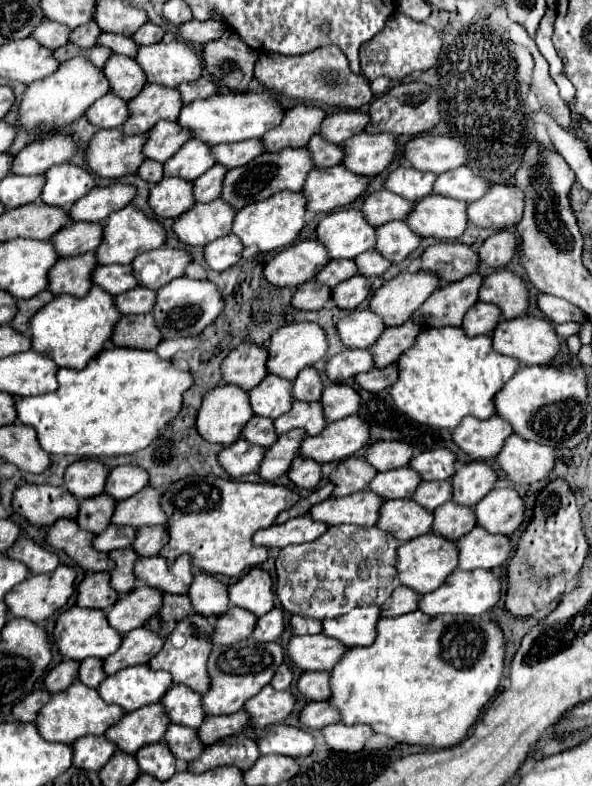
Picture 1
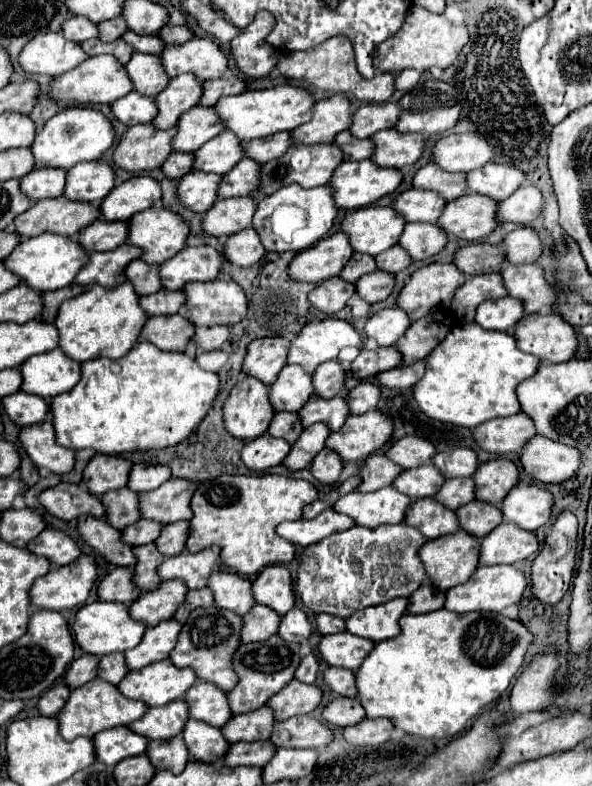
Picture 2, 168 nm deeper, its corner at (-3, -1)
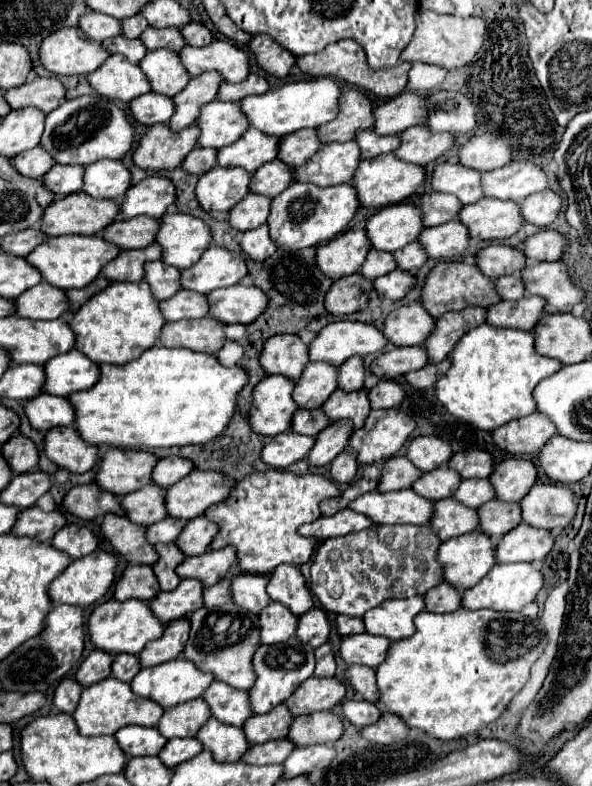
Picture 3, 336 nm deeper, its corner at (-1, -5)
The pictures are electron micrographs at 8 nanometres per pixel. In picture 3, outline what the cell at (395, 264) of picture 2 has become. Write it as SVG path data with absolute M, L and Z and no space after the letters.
M409 243L403 249L397 249L393 257L397 259L399 269L409 271L409 273L417 273L429 259L425 249L421 249L421 243Z

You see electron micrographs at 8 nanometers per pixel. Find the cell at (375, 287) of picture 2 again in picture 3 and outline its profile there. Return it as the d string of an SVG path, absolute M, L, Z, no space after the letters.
M395 269L379 279L373 281L373 287L375 291L385 297L385 299L391 299L391 301L399 301L403 299L413 287L417 287L417 277L411 275L409 271L401 271L401 269Z

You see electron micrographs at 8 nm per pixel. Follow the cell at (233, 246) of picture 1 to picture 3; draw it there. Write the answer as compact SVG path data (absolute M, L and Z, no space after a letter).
M261 225L253 231L245 231L241 237L241 247L255 261L265 261L267 257L271 257L277 251L277 245L269 237L267 225Z

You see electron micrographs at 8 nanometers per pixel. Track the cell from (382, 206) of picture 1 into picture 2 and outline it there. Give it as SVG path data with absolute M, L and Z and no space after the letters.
M407 189L395 195L391 207L405 217L405 221L427 221L435 223L443 211L445 199L433 191Z

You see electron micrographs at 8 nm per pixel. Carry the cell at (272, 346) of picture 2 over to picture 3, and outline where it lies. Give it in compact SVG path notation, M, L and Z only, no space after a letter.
M275 335L265 343L261 353L261 365L269 375L285 375L291 379L301 377L307 363L307 345L299 335Z

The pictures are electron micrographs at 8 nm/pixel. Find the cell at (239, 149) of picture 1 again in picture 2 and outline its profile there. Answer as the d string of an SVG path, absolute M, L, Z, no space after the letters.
M283 131L283 133L275 133L271 137L251 139L251 141L243 143L243 153L245 153L245 157L249 157L257 163L265 163L265 161L281 157L289 147L291 147L289 131Z

